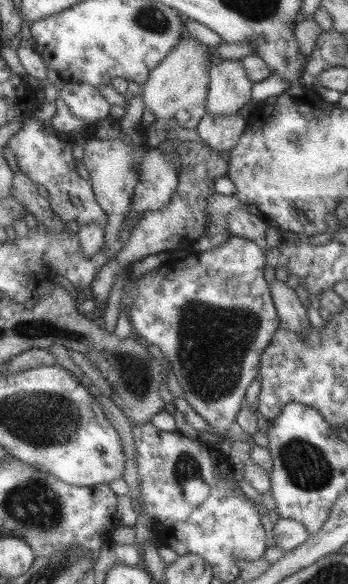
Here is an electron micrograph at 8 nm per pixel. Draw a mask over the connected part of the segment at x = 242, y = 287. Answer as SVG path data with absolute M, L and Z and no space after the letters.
M231 235L222 246L204 252L195 251L181 260L171 257L142 277L133 278L136 285L125 295L132 327L168 356L183 397L217 434L219 445L214 448L226 456L230 455L234 441L230 426L243 407L248 387L260 374L262 352L281 326L270 287L264 279L266 264L262 243Z

